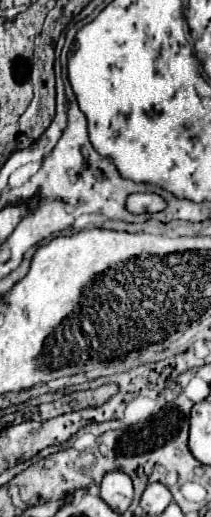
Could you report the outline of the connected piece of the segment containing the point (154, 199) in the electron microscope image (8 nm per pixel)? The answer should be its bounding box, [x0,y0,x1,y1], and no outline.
[126,193,166,213]

